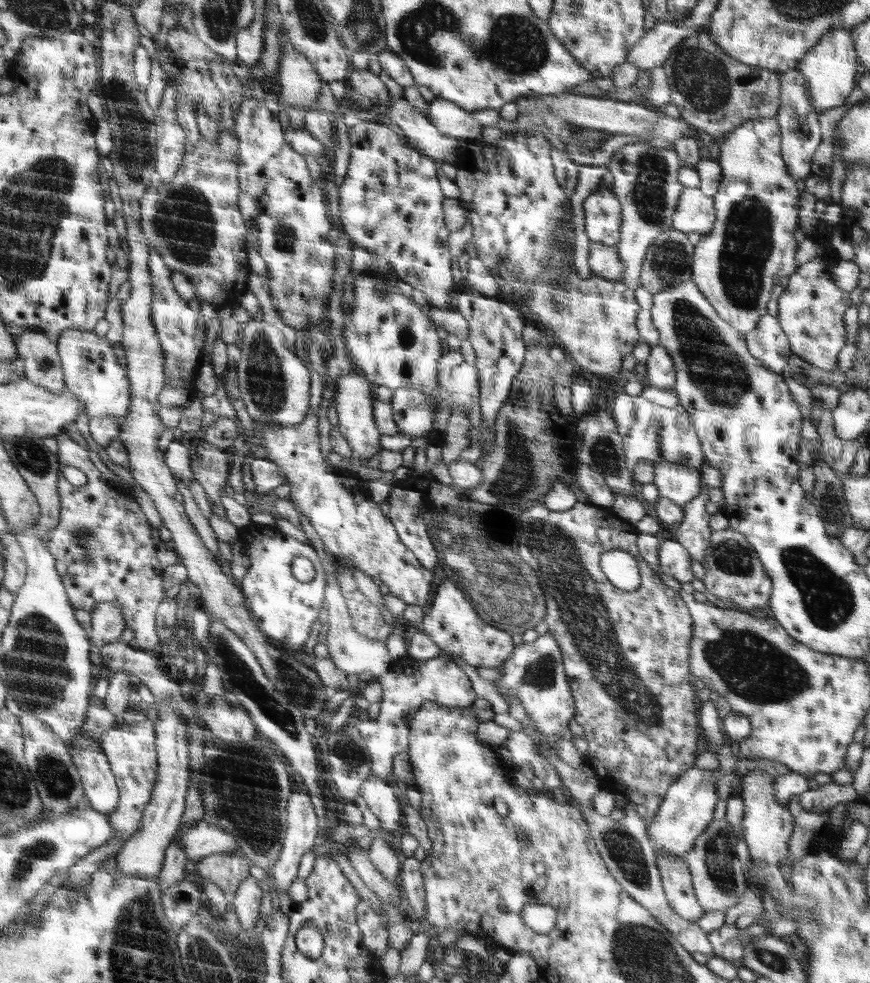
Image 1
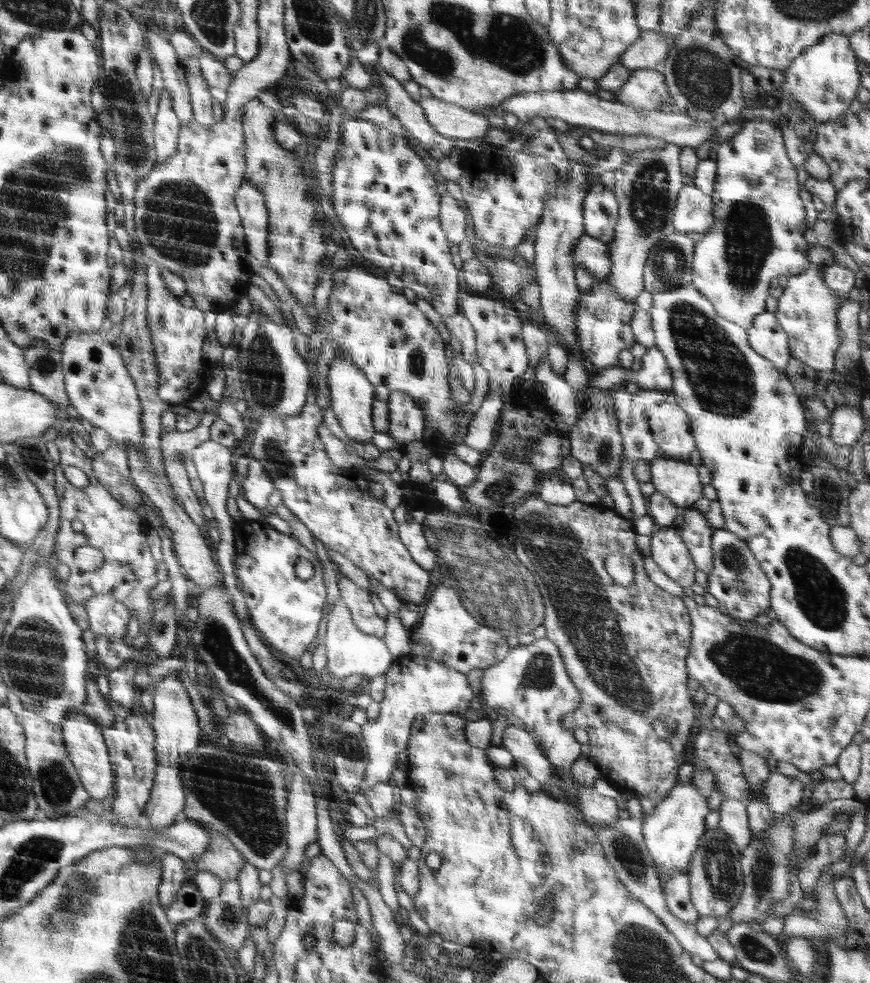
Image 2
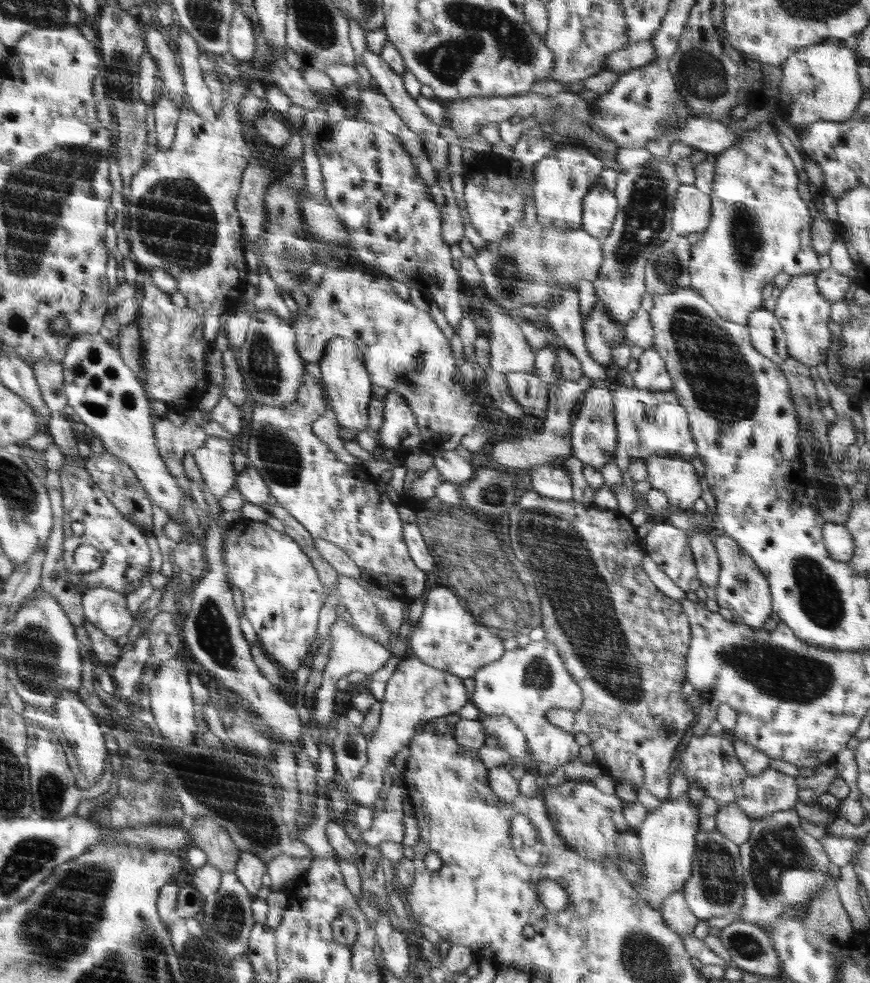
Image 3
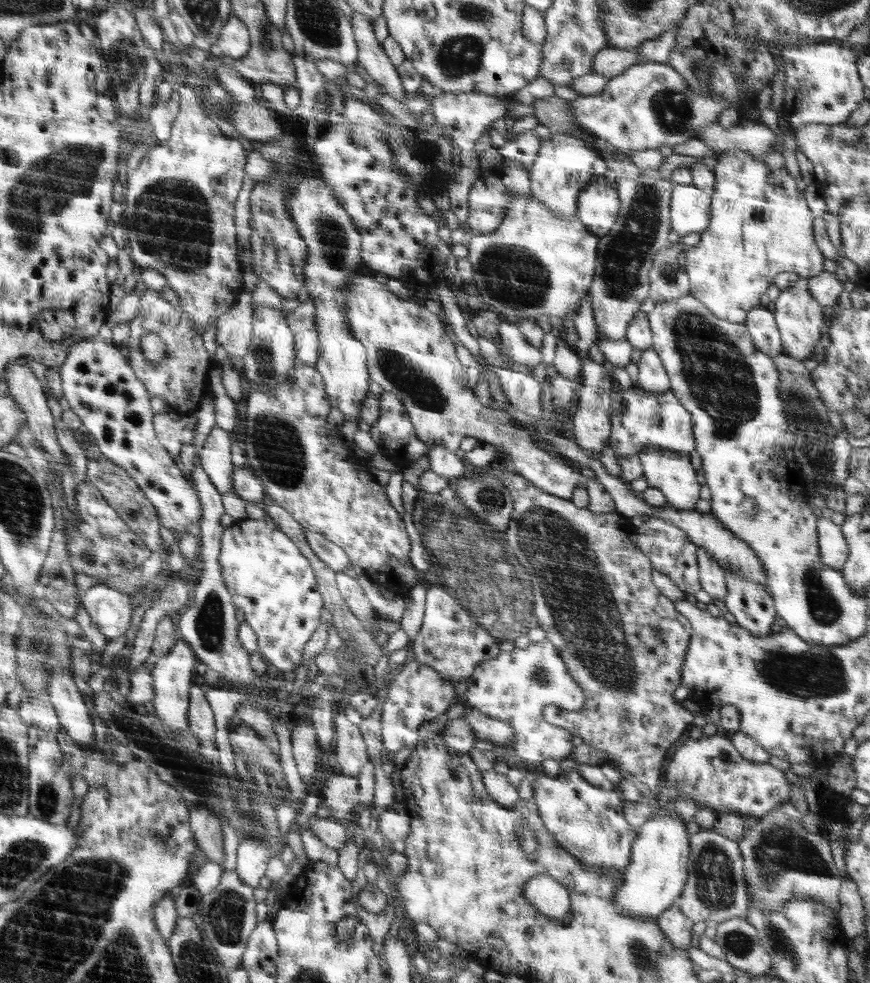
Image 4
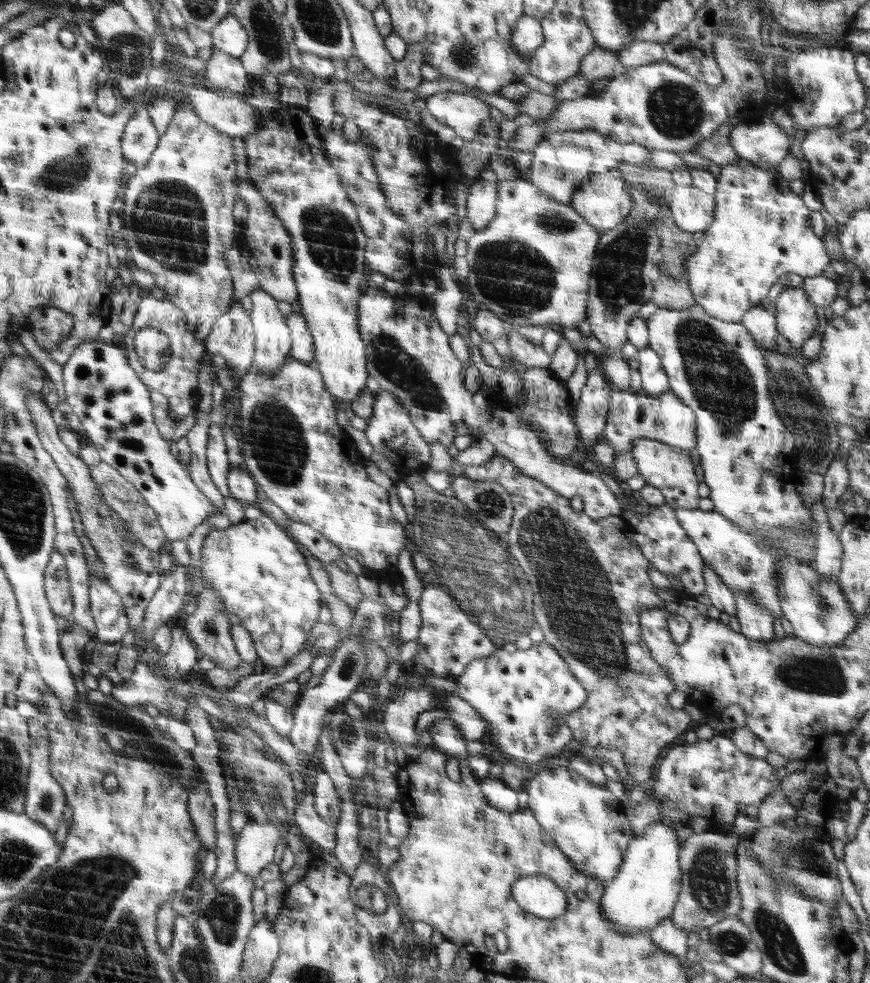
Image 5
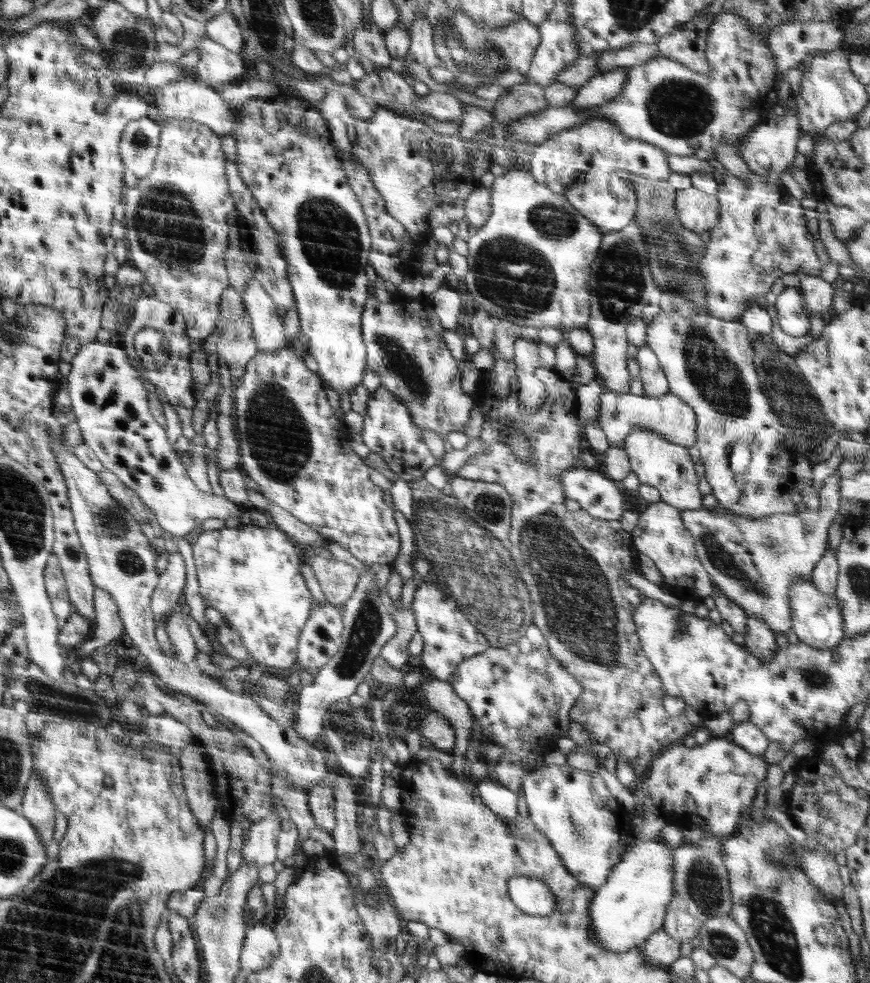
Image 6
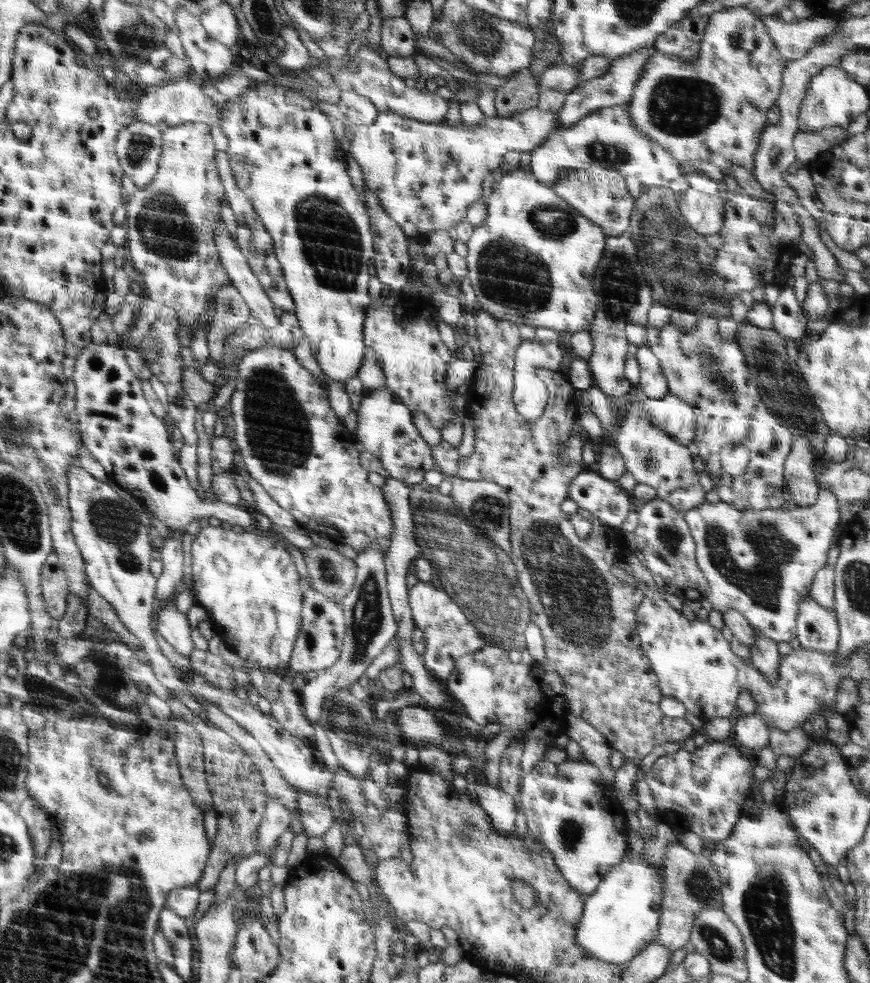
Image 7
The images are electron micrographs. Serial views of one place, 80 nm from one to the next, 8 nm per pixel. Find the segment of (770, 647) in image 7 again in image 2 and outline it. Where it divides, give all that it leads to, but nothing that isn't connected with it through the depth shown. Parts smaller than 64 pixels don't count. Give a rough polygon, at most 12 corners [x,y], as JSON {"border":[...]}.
{"border":[[714,529],[708,590],[729,615],[767,614],[771,582],[735,534]]}

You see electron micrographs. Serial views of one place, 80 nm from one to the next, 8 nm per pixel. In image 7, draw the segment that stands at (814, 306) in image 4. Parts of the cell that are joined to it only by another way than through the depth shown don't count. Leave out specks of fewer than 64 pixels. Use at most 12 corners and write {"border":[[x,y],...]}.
{"border":[[792,287],[771,309],[773,329],[788,340],[813,330]]}

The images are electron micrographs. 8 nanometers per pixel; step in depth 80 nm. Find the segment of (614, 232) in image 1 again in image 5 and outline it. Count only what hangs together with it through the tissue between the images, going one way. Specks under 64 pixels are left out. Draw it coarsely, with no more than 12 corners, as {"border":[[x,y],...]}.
{"border":[[592,174],[570,207],[602,234],[630,215],[630,183]]}

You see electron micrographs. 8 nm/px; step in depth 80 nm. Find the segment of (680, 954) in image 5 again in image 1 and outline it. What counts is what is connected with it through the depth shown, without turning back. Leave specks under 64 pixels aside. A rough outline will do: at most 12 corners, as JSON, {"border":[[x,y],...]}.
{"border":[[657,850],[669,906],[697,921],[704,914],[684,857]]}

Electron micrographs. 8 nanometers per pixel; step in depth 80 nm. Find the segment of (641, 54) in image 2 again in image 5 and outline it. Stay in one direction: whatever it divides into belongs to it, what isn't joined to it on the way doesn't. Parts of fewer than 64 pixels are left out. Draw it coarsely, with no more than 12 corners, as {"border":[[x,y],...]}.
{"border":[[594,47],[577,76],[612,78],[622,70],[617,51]]}

